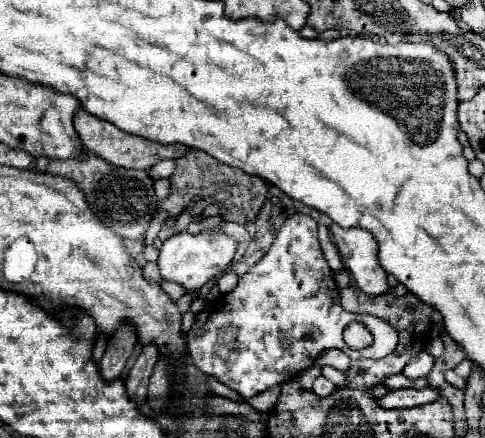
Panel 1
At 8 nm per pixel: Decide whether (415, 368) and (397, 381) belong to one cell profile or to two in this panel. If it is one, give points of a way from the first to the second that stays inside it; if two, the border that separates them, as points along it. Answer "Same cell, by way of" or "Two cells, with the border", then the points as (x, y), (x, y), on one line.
Two cells, with the border (401, 374), (406, 376), (406, 378), (409, 378), (410, 380), (417, 380), (421, 377), (426, 377)

